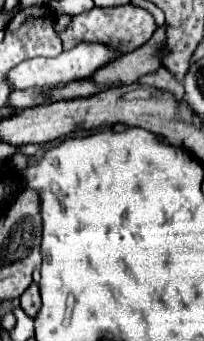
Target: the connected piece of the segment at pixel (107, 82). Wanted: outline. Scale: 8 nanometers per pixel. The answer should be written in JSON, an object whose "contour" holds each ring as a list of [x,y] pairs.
{"contour":[[[166,25],[158,27],[152,39],[136,51],[122,55],[116,63],[108,63],[108,67],[100,67],[88,81],[96,81],[100,87],[124,87],[144,75],[156,73],[162,67],[162,59],[156,59],[156,47],[160,47],[160,43],[166,43]]]}

